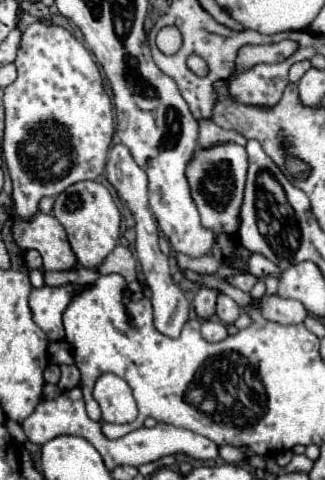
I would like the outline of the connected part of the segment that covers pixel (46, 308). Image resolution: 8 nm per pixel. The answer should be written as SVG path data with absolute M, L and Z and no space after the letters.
M75 284L61 286L61 288L33 288L29 296L29 306L33 310L33 320L35 324L47 334L51 342L63 340L63 324L61 324L61 314L69 304L69 296L73 296L73 288L81 288Z

